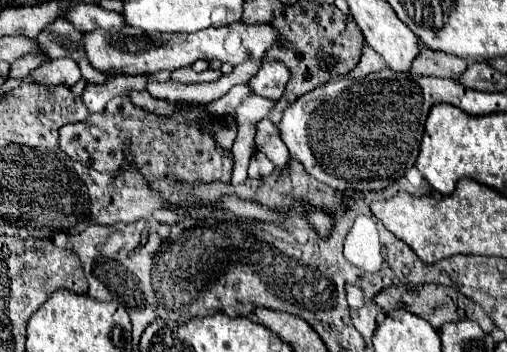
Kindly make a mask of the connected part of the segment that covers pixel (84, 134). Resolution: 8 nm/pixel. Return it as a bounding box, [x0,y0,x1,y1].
[60,98,234,184]

